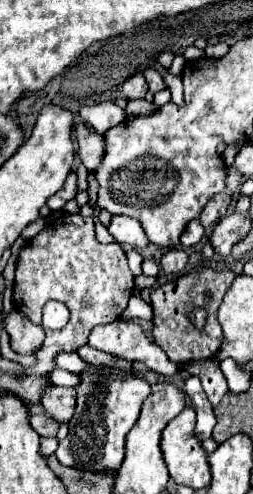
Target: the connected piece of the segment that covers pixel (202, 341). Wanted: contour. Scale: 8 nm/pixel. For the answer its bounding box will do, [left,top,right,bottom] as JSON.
[151,266,235,364]

